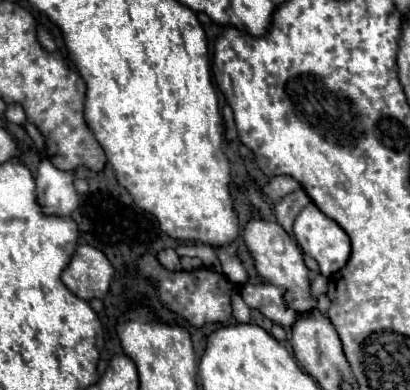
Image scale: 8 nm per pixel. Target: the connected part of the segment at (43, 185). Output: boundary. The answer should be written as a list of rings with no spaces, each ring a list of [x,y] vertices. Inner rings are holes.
[[[44,158],[36,172],[36,192],[38,204],[46,214],[70,216],[78,206],[78,194],[74,188],[74,172],[56,168],[48,158]]]

